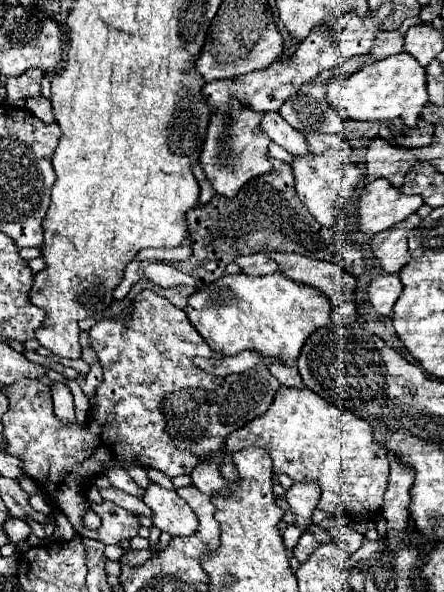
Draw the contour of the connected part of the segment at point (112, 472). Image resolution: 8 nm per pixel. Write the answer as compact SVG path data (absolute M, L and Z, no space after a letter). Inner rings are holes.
M113 467L113 469L109 469L107 471L107 477L109 477L109 481L113 483L113 487L117 487L117 489L121 489L121 491L125 491L125 493L129 493L129 495L135 495L135 497L143 497L143 493L145 493L145 489L141 489L141 487L137 487L137 483L127 475L127 471L125 469L119 469L119 467Z

